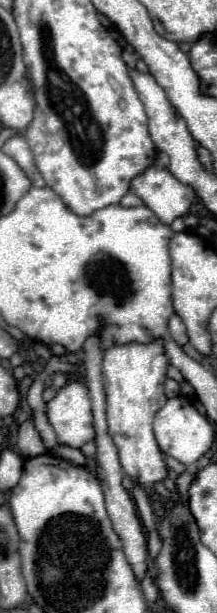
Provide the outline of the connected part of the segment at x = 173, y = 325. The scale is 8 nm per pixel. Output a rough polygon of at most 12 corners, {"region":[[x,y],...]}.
{"region":[[173,315],[169,319],[169,333],[179,343],[185,345],[187,333],[183,321]]}

